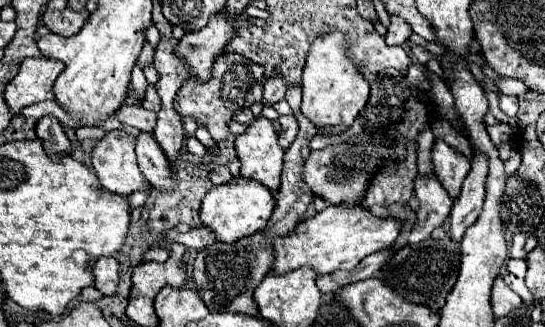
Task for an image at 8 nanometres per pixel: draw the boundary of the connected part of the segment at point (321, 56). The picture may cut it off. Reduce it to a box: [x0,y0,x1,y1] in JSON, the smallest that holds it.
[300,34,370,132]

